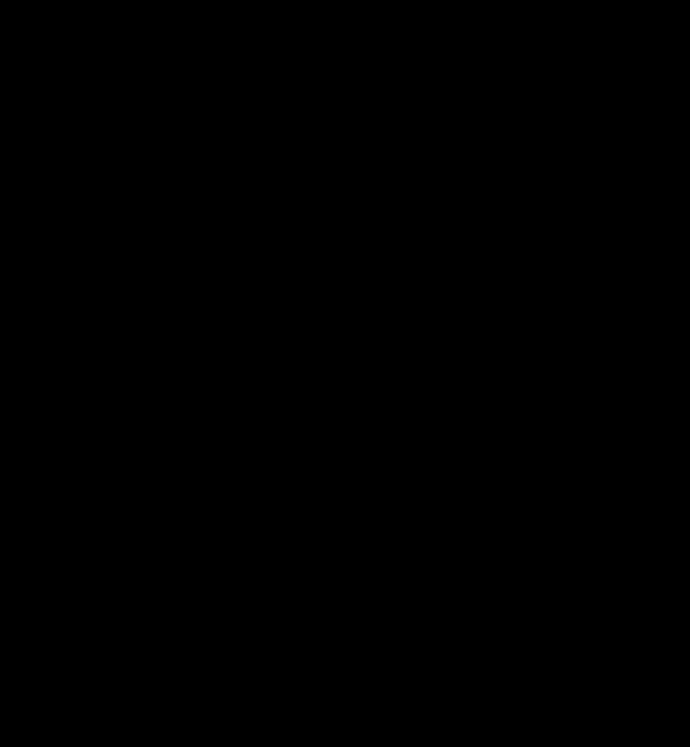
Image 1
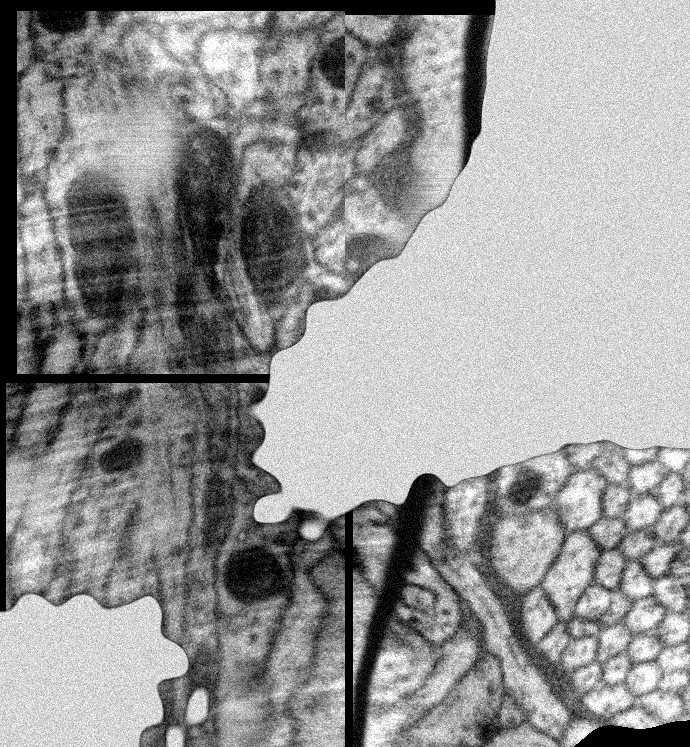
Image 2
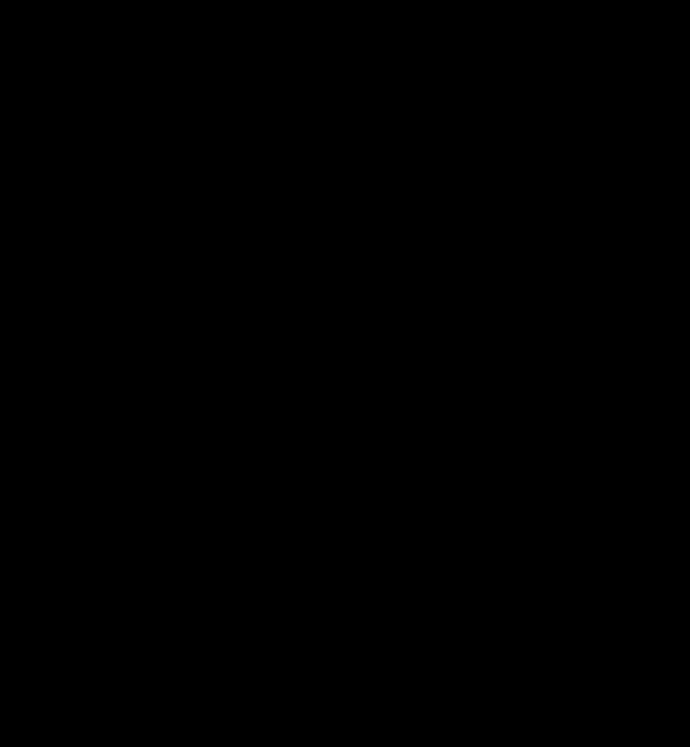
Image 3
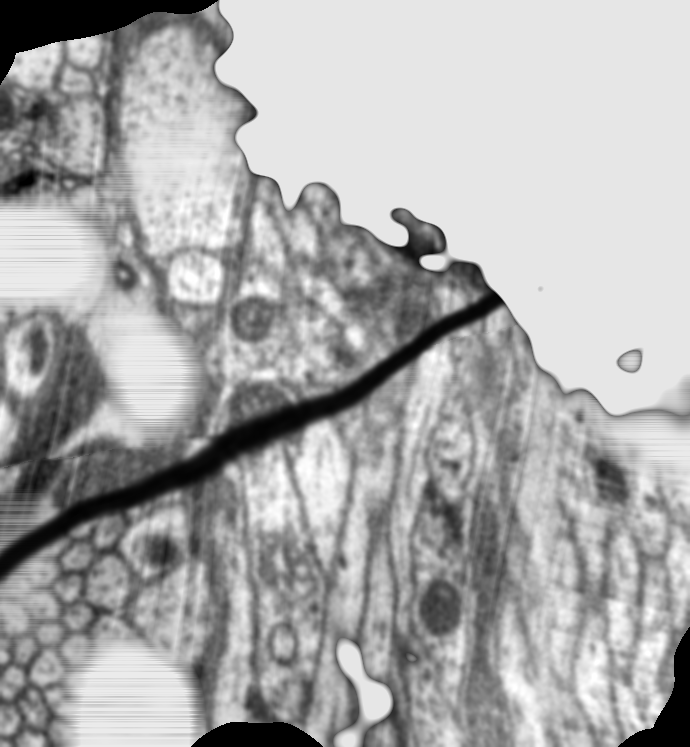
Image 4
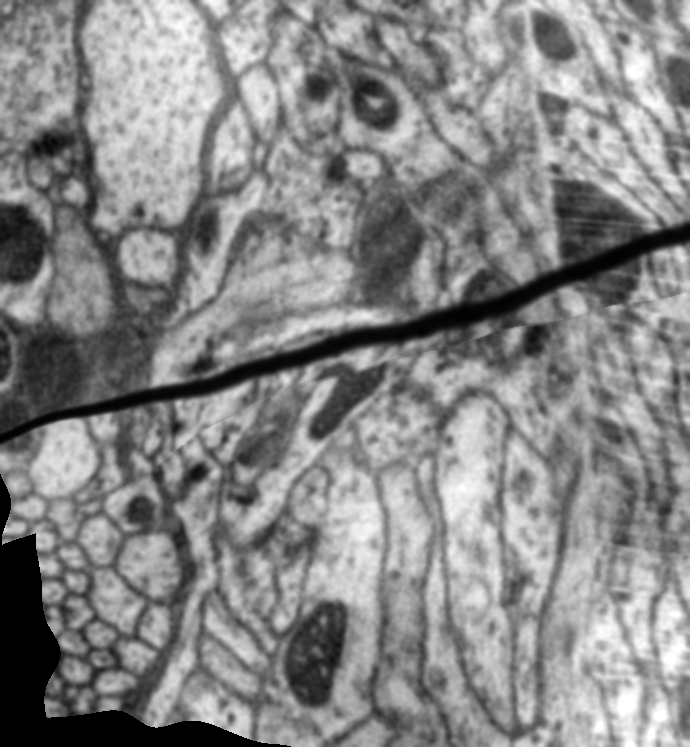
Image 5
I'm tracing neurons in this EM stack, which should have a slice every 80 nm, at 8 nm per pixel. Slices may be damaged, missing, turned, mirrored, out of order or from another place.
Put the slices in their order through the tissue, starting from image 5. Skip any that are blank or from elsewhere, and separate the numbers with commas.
5, 2, 4

